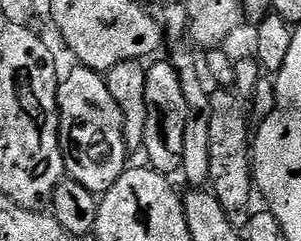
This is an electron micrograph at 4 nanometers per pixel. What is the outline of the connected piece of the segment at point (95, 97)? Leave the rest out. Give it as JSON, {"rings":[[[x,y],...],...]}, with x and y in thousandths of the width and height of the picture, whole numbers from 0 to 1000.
{"rings":[[[262,270],[243,282],[193,349],[193,589],[223,730],[292,793],[336,809],[382,768],[425,693],[409,469],[375,411],[349,324],[322,290]]]}

